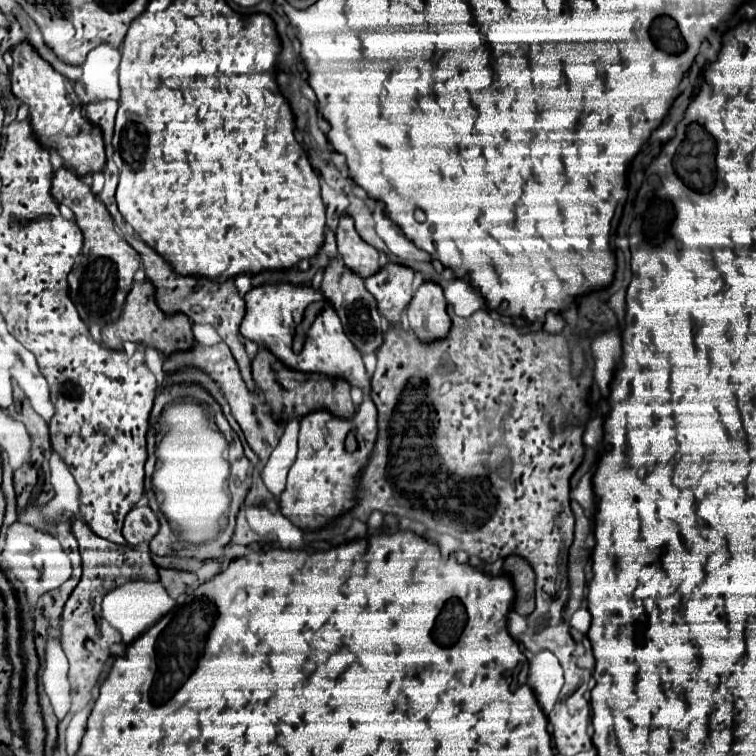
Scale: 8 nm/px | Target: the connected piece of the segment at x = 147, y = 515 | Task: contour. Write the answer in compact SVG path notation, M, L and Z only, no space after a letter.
M134 506L124 520L122 534L128 544L150 542L150 538L158 532L158 518L148 506Z

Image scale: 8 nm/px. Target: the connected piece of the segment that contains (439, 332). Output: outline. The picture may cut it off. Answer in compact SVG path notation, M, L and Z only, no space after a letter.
M424 280L408 306L410 328L420 340L444 338L448 334L450 316L446 312L446 306L448 304L444 300L444 290L436 282Z

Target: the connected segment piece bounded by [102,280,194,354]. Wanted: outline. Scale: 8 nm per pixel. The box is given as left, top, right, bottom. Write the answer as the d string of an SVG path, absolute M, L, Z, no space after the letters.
M144 280L144 282L134 282L128 298L122 306L122 314L116 322L104 324L102 326L102 342L108 348L122 348L122 342L132 340L138 344L148 344L158 348L164 354L172 354L176 350L188 350L192 348L194 336L190 330L190 320L186 314L162 314L162 310L156 306L156 288L152 286L152 282Z

